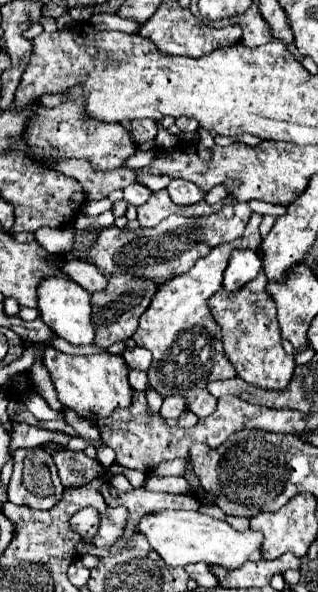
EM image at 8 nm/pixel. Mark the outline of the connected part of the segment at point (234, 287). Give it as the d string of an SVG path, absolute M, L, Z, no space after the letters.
M235 250L235 254L231 254L229 266L225 270L225 280L223 280L223 288L231 294L237 294L247 282L251 282L261 270L261 262L259 262L259 254L253 250Z

